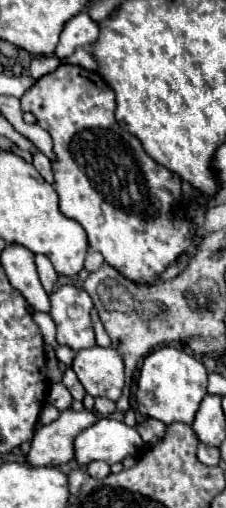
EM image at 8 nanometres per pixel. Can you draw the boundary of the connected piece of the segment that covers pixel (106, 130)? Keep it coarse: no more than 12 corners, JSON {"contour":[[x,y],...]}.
{"contour":[[60,65],[20,97],[52,137],[60,211],[124,277],[156,283],[194,229],[180,177]]}

